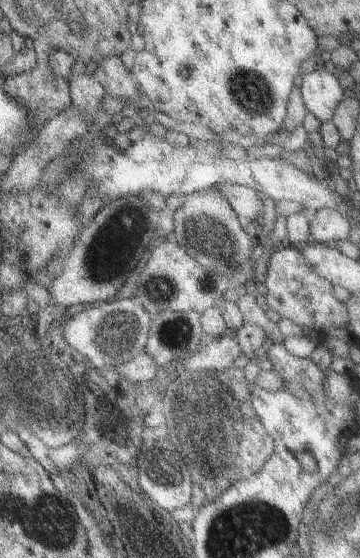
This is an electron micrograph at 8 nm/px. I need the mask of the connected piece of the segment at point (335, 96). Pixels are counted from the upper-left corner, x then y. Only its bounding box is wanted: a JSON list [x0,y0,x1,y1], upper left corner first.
[299,63,344,122]

